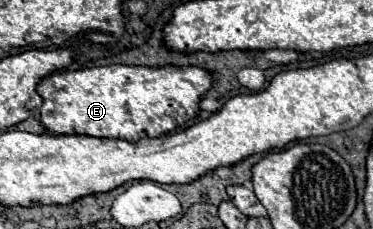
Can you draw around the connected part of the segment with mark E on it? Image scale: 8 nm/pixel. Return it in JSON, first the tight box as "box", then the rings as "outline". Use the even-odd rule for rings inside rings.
{"box":[38,66,212,142],"outline":[[[100,66],[100,68],[82,68],[66,70],[44,78],[38,84],[38,94],[42,96],[40,122],[48,134],[54,136],[94,136],[94,138],[118,138],[128,142],[138,142],[140,138],[158,138],[166,132],[172,132],[186,122],[198,116],[198,102],[204,92],[212,86],[212,78],[202,68],[146,68],[146,66]]]}

